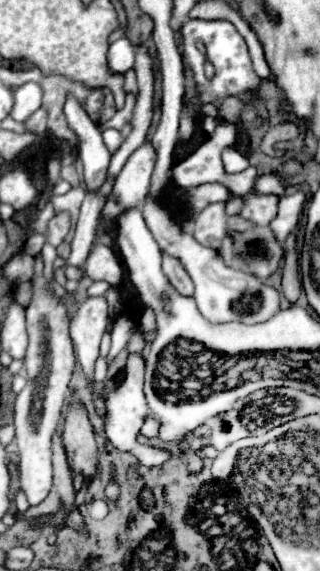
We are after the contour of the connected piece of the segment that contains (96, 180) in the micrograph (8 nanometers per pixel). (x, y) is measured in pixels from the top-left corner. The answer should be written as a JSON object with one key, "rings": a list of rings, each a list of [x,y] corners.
{"rings":[[[73,94],[67,96],[63,112],[71,130],[79,136],[79,156],[85,166],[85,184],[89,190],[97,190],[105,182],[111,160],[111,154],[101,140],[101,130],[91,122]]]}

